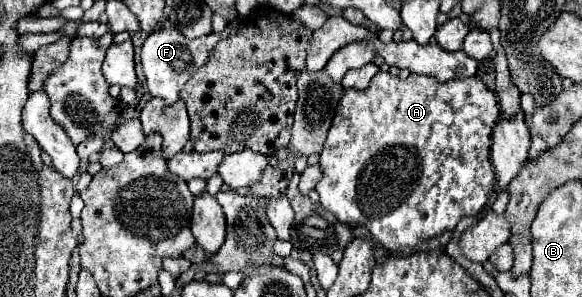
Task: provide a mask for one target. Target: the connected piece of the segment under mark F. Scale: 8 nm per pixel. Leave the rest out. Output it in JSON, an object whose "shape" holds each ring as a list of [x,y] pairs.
{"shape":[[[163,28],[157,32],[151,32],[149,38],[143,44],[143,52],[141,52],[141,64],[143,64],[143,72],[145,72],[145,80],[147,80],[147,88],[151,92],[153,98],[163,98],[169,106],[177,102],[181,88],[185,86],[185,82],[193,76],[195,70],[199,70],[211,50],[215,48],[215,44],[221,40],[219,34],[207,34],[203,38],[183,38],[177,30],[173,28]]]}

